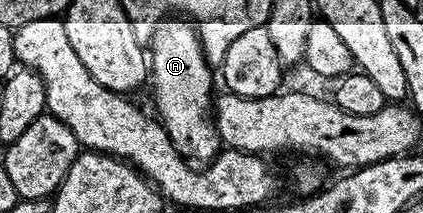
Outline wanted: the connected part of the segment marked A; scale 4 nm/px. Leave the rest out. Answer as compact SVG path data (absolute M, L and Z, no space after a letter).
M168 19L156 27L149 42L149 85L155 88L155 105L159 108L157 117L169 135L173 147L177 147L179 154L192 167L210 165L221 152L219 130L216 129L213 120L211 73L212 66L207 63L207 56L203 54L203 44L199 41L196 26L190 20Z

